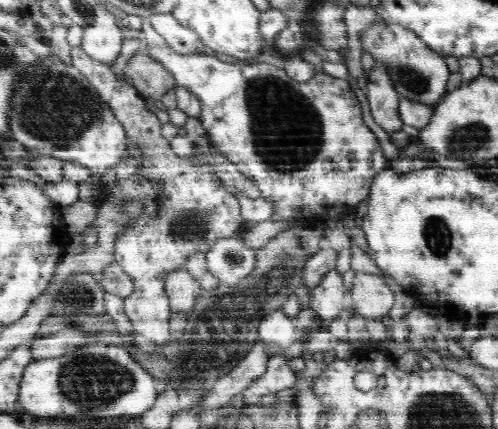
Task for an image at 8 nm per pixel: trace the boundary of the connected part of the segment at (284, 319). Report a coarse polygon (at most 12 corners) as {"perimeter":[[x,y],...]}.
{"perimeter":[[282,310],[262,319],[258,340],[287,350],[299,337]]}

